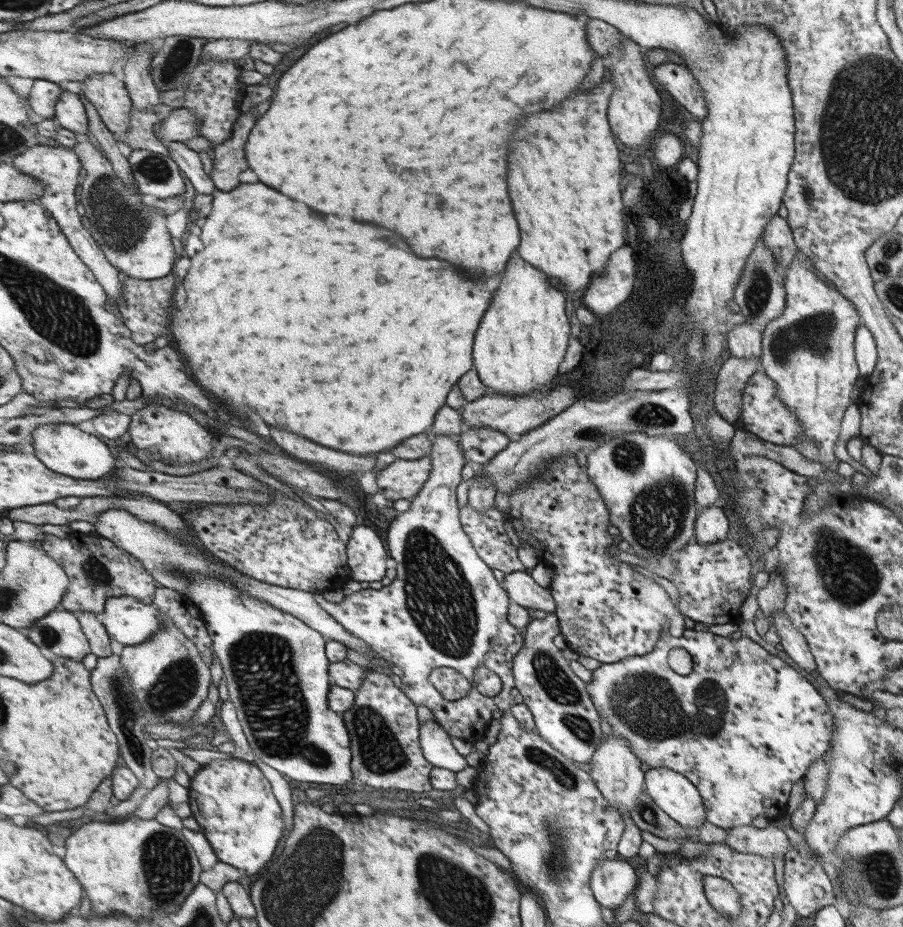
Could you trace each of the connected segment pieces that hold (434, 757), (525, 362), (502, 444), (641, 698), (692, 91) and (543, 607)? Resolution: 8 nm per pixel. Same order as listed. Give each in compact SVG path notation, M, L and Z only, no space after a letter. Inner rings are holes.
M434 719L421 723L420 744L423 744L424 756L438 768L457 773L469 766L452 746L449 733Z
M512 257L512 264L507 264L501 274L496 304L492 312L484 315L484 324L480 324L480 336L476 336L476 372L480 380L491 389L492 393L519 396L530 394L536 390L547 390L553 386L552 380L558 378L558 366L564 360L568 338L570 338L570 322L564 312L564 294L548 284L548 274L530 264L530 262Z
M487 426L467 428L458 436L459 447L467 462L485 465L498 452L504 450L510 441L502 431L492 430Z
M668 624L664 625L660 638L654 646L654 650L644 656L632 656L619 663L605 664L592 671L592 680L588 682L587 688L590 690L595 704L598 706L599 712L602 713L609 730L618 733L624 740L628 740L631 749L635 752L636 757L642 760L651 768L666 767L675 769L676 772L683 773L692 784L698 786L702 793L704 804L707 809L707 820L720 826L720 828L728 829L736 826L748 826L756 816L765 816L768 814L766 810L778 810L778 814L782 814L786 810L786 802L789 801L793 784L803 780L804 775L808 772L808 768L815 761L826 754L826 750L831 748L832 735L834 734L835 721L833 714L830 714L830 707L826 706L826 701L818 690L800 674L796 672L792 666L788 666L784 660L768 654L762 646L758 646L754 640L750 638L740 638L740 640L732 640L729 637L712 634L710 631L696 632L696 630L688 630L682 636L672 636ZM682 648L692 656L692 670L690 674L681 676L674 672L668 665L668 655L672 649ZM718 708L722 708L722 722L716 722L718 716Z
M680 62L666 63L653 69L656 82L668 90L682 106L700 120L708 116L708 105L700 83Z
M516 571L504 577L504 590L509 600L524 608L534 608L545 613L556 611L555 598L550 596L546 587L538 586L526 571Z

